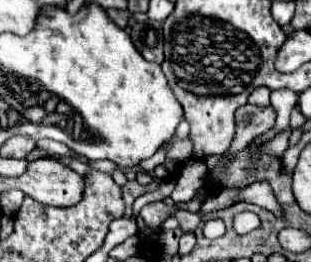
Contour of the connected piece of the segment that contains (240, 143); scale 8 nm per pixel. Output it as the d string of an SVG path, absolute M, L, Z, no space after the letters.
M252 104L240 106L236 110L236 136L224 156L234 158L238 152L242 152L248 146L250 140L272 130L274 120L276 120L276 112L272 106L268 106L268 108L252 106Z

